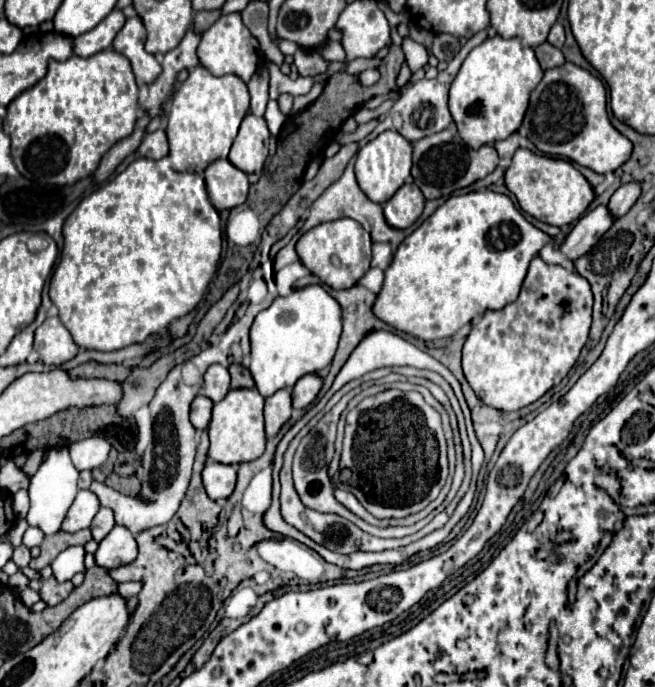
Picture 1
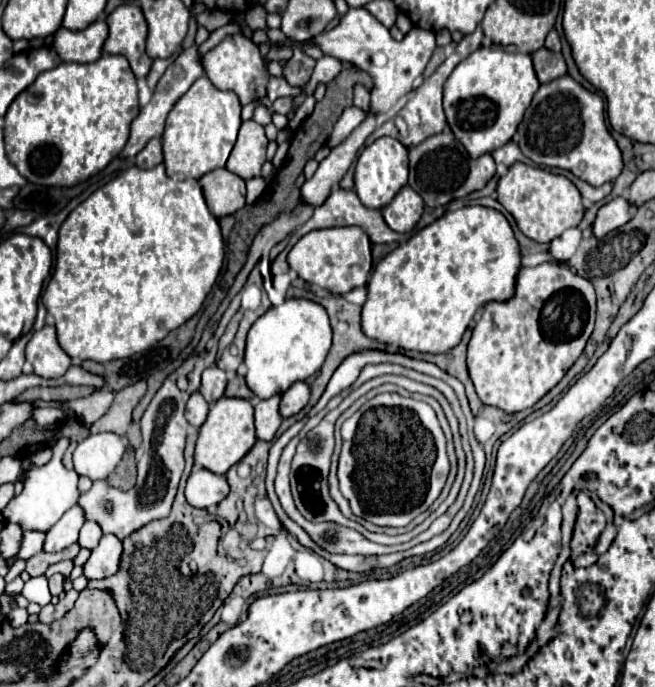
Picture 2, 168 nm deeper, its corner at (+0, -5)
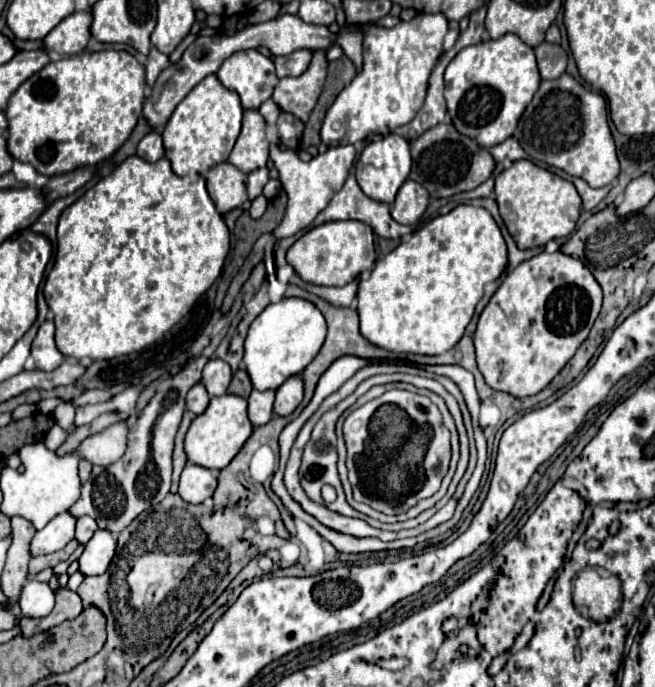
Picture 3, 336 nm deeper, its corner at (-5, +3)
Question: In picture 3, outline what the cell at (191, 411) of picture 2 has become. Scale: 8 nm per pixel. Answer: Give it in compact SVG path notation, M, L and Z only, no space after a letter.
M197 383L195 387L191 387L191 391L187 393L187 409L191 413L195 413L195 415L205 413L209 401L211 401L211 397L209 397L207 389L201 383Z

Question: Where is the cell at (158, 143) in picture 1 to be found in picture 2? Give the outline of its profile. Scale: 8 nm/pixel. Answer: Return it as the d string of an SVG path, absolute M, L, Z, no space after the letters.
M150 139L146 147L136 155L136 165L140 169L152 169L162 163L162 143L160 139Z

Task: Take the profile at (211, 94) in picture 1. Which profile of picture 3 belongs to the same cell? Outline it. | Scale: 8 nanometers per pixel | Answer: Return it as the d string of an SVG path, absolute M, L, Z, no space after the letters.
M207 75L177 105L163 129L165 157L171 161L173 171L179 175L185 175L189 171L203 175L211 167L225 163L241 133L241 115L243 107L239 95L225 89L215 75Z

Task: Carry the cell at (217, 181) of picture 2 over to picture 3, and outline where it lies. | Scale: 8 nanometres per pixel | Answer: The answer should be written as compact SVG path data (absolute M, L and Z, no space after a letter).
M221 163L209 169L205 173L205 181L209 197L223 215L247 201L247 175L231 163Z

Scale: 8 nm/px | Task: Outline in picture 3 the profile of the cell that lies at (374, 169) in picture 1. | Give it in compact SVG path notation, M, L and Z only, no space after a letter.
M391 133L379 141L371 141L357 165L355 165L355 175L357 175L357 183L363 189L363 193L375 201L381 203L393 203L399 187L403 185L403 181L409 177L411 171L411 153L409 153L409 141L405 141L401 135Z

